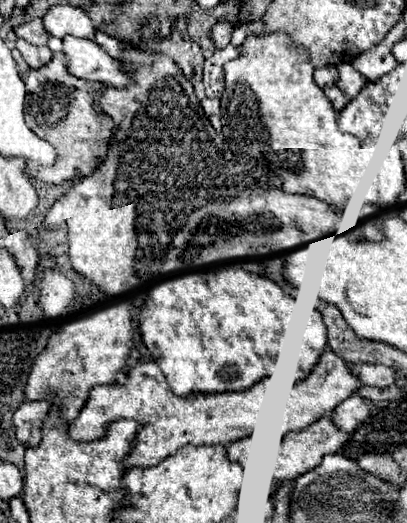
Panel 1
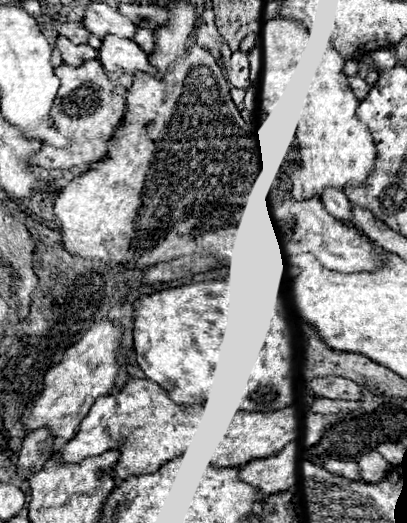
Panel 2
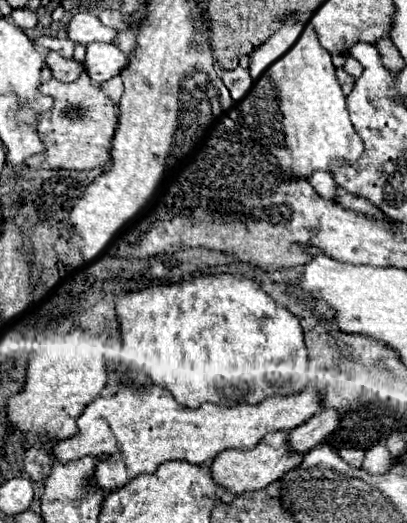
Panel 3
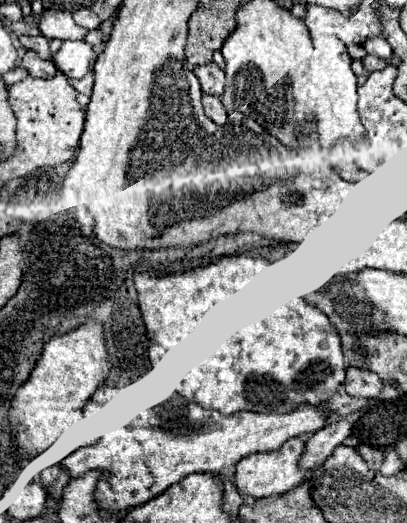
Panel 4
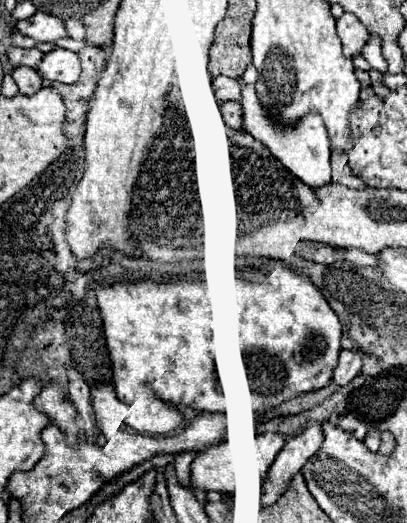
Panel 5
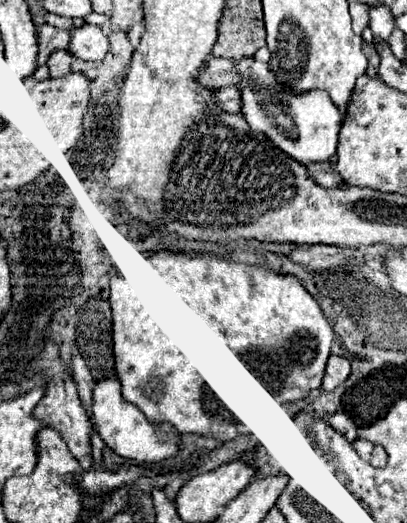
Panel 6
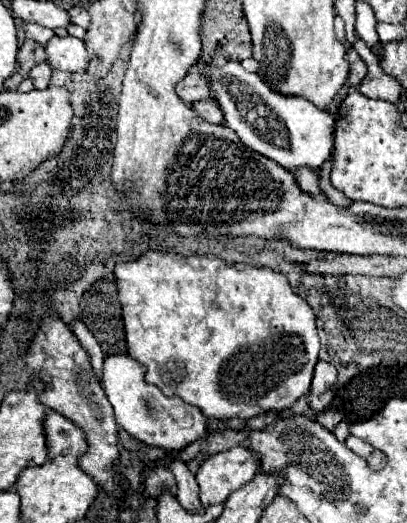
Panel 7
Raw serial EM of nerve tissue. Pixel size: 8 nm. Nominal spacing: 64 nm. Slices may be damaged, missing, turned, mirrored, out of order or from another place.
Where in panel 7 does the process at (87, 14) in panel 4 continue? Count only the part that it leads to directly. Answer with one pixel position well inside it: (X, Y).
(80, 16)

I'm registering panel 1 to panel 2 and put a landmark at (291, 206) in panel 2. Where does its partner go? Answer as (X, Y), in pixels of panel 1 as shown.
(287, 201)

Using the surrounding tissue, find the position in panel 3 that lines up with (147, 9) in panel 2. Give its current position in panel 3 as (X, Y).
(133, 13)

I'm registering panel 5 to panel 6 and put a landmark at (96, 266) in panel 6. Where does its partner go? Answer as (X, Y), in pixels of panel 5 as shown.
(79, 269)

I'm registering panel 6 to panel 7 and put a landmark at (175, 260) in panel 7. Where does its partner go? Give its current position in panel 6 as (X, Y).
(184, 254)

